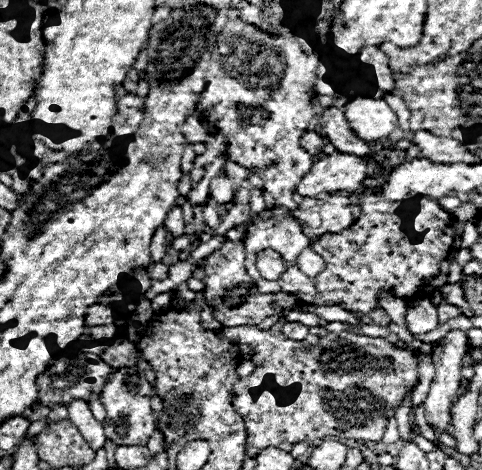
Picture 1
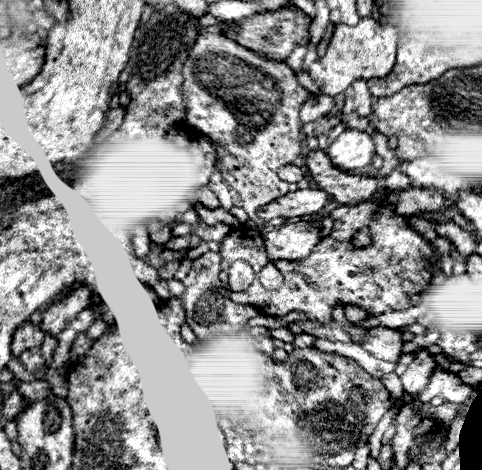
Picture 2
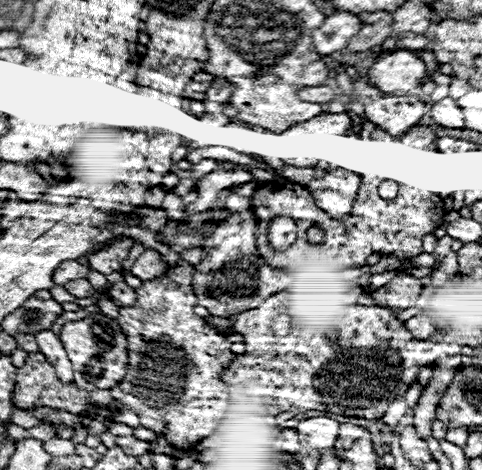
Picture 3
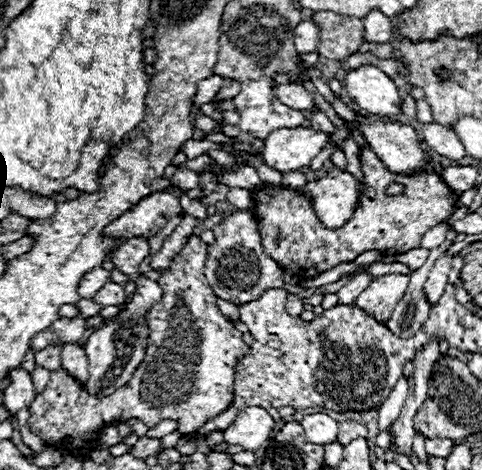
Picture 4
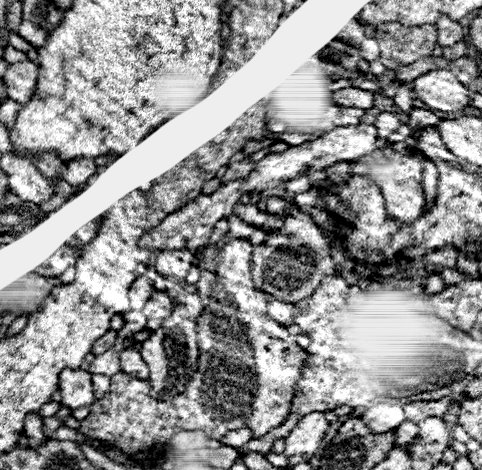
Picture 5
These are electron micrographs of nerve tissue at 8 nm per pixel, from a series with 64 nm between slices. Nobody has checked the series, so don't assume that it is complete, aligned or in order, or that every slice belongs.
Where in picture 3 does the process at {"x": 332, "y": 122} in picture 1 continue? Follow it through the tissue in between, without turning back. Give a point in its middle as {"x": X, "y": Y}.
{"x": 399, "y": 114}

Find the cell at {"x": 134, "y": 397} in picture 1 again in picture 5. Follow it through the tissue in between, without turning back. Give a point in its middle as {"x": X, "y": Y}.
{"x": 172, "y": 352}

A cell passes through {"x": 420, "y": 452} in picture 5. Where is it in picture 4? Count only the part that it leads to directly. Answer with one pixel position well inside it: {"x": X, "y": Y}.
{"x": 356, "y": 468}

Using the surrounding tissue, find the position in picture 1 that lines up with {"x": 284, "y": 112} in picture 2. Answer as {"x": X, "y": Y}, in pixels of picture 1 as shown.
{"x": 294, "y": 77}

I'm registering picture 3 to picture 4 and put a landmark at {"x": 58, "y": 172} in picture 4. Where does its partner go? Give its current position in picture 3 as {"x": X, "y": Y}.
{"x": 60, "y": 162}

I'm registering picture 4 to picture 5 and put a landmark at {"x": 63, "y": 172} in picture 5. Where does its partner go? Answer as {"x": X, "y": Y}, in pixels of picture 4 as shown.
{"x": 23, "y": 213}

